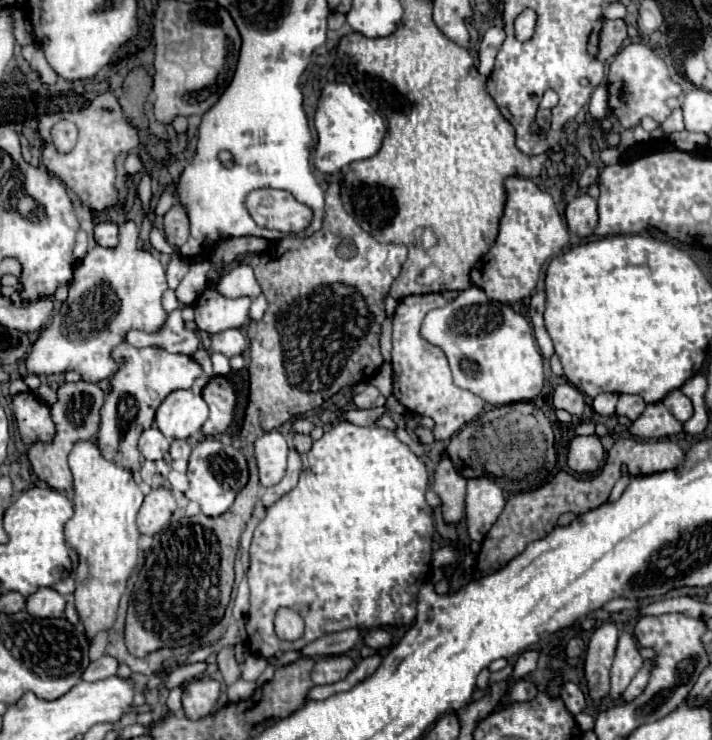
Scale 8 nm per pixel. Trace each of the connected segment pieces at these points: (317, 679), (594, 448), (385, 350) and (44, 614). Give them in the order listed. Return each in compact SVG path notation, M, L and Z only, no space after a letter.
M326 656L320 658L312 670L312 680L318 686L334 684L338 680L344 680L354 668L354 660L350 656Z
M578 436L568 448L568 466L574 472L596 472L604 458L604 448L598 436Z
M386 318L382 324L382 336L380 336L382 356L386 362L390 362L390 350L392 350L392 318Z
M38 588L26 598L26 610L38 618L60 618L64 616L66 600L52 588Z

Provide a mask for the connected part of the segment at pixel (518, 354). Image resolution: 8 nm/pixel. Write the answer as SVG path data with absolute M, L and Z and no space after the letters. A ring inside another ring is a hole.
M470 286L446 306L430 310L420 332L424 340L446 354L454 384L480 396L490 406L532 400L544 386L542 358L530 324L508 304L490 300L478 286Z

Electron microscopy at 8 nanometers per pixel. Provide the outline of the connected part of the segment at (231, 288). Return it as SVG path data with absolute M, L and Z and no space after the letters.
M248 264L234 266L220 280L212 282L212 288L216 288L222 296L228 296L228 298L236 298L236 296L256 298L260 294L260 286Z

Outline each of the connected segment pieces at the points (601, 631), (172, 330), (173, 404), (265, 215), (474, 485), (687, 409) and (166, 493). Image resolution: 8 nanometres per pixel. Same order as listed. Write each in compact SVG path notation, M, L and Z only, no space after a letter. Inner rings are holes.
M602 624L594 630L588 642L584 660L584 678L590 688L590 698L598 706L602 696L610 690L610 666L618 644L618 630L614 624Z
M182 310L170 312L164 330L160 330L158 334L130 330L126 334L126 342L132 346L158 346L158 348L164 348L168 352L188 354L188 356L192 356L200 346L196 332L186 328L186 324L182 320Z
M176 390L172 392L156 412L156 426L166 438L190 438L194 436L202 424L208 420L208 408L202 396L194 396L192 390Z
M262 188L250 192L246 208L258 226L276 228L280 232L300 232L312 220L312 210L300 202L290 192Z
M490 478L468 480L466 492L466 526L474 542L482 542L492 524L502 514L506 500L502 488Z
M674 390L674 392L668 392L662 400L662 404L670 410L670 414L680 420L680 422L686 422L692 418L694 410L692 410L692 402L688 396L682 394L682 390Z
M168 488L152 490L144 498L144 504L138 512L138 518L136 518L138 530L142 534L154 536L156 532L160 532L170 522L170 516L174 510L176 510L176 500Z

